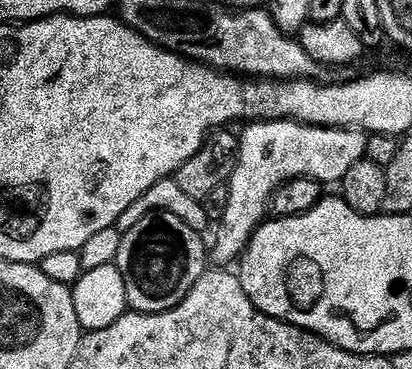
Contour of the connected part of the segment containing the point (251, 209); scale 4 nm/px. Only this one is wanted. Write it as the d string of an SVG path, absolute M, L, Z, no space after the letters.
M258 121L255 123L248 123L243 126L244 133L239 134L240 139L240 154L236 160L236 166L232 172L232 177L228 180L228 202L224 208L224 214L220 216L216 229L216 242L211 242L210 245L210 261L216 267L232 267L239 262L240 258L244 256L246 247L250 243L250 239L256 233L256 228L263 225L266 220L266 214L269 212L272 197L278 191L280 185L286 184L287 181L293 181L299 177L309 177L321 183L339 183L339 181L346 175L346 171L350 171L350 167L354 167L354 163L365 160L368 151L368 137L361 133L359 129L323 129L317 125L304 125L300 121Z

